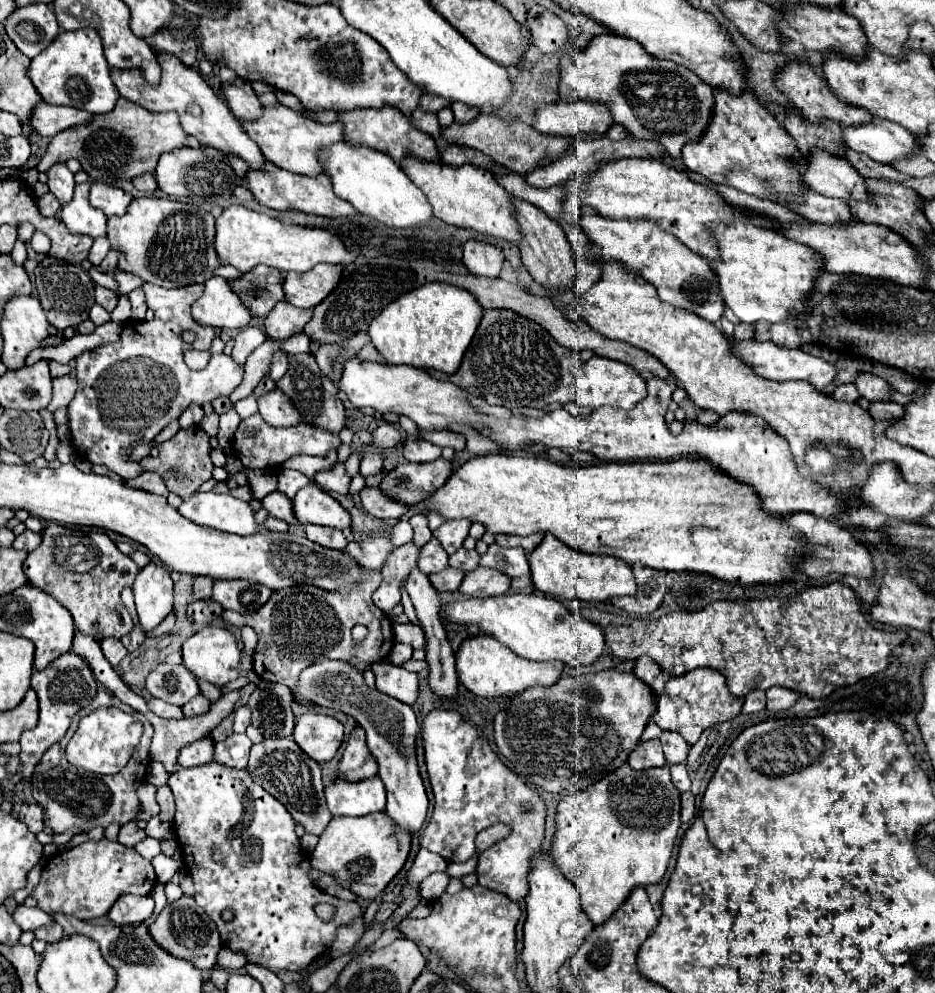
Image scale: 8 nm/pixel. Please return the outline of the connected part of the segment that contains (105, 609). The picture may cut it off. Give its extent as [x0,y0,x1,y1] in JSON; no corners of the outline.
[24,523,138,641]

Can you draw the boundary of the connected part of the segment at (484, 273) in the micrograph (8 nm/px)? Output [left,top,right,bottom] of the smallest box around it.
[462,241,504,279]

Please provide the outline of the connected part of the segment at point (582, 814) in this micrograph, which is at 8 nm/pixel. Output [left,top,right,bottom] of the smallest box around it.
[552,765,680,925]

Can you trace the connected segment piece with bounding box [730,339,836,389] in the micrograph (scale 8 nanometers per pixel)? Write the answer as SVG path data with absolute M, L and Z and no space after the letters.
M754 339L750 341L730 341L734 345L734 353L742 359L746 359L760 377L772 379L772 381L808 381L816 389L824 389L836 381L836 367L826 363L820 357L814 357L810 353L804 353L802 349L786 349L778 347L774 343L758 343Z

